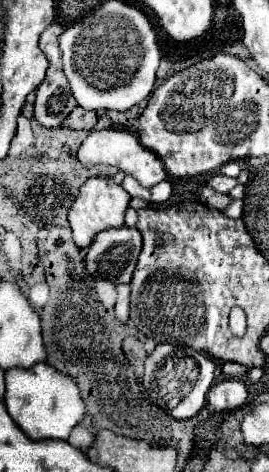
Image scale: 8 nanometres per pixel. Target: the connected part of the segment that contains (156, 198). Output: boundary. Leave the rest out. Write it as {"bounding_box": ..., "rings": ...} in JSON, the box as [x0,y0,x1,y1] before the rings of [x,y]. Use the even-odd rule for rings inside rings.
{"bounding_box":[148,180,172,204],"rings":[[[164,180],[148,190],[148,200],[154,204],[164,204],[172,194],[172,180]]]}

